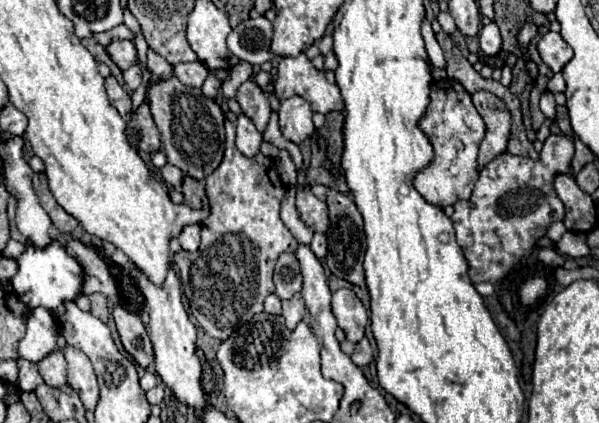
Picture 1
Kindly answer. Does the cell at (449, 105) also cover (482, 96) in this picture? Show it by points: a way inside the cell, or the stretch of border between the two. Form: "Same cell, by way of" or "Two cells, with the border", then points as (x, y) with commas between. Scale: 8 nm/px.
Two cells, with the border (472, 95), (472, 102), (486, 125), (485, 136), (480, 144), (478, 156), (478, 168), (480, 170)

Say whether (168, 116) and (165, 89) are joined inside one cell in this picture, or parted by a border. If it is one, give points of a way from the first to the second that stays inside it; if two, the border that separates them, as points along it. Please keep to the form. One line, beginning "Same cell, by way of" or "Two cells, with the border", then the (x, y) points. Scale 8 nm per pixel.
Same cell, by way of (165, 103)

